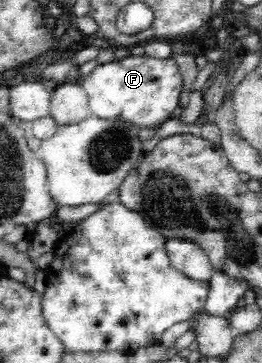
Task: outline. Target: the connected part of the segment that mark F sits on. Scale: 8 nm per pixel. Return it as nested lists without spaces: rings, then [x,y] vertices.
[[[147,54],[99,64],[80,82],[88,95],[90,115],[99,119],[124,120],[149,130],[159,129],[177,109],[182,86],[179,66],[173,57],[155,59]]]

